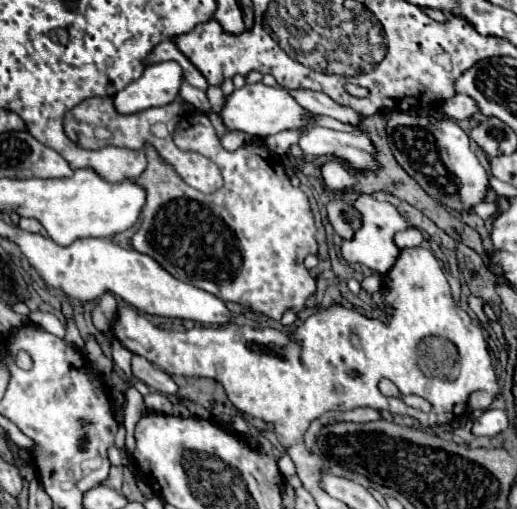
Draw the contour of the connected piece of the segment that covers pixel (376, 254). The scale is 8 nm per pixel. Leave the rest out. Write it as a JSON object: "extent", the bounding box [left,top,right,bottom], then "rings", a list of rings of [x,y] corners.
{"extent":[342,194,408,274],"rings":[[[366,194],[358,196],[356,210],[364,216],[364,224],[362,224],[360,232],[356,232],[354,240],[342,242],[342,256],[344,256],[346,262],[358,262],[358,264],[368,266],[374,272],[386,274],[388,268],[392,268],[392,264],[396,262],[396,258],[400,254],[400,250],[396,248],[392,236],[396,232],[400,232],[400,230],[406,230],[408,222],[406,222],[406,218],[392,204],[388,204],[388,202],[376,202],[370,196],[366,196]]]}

